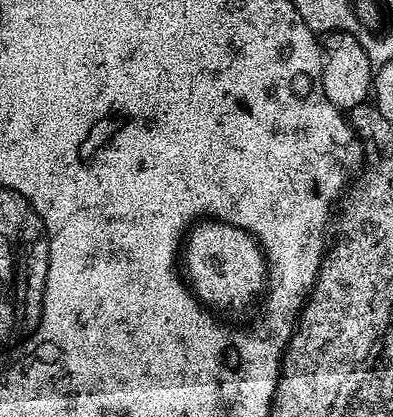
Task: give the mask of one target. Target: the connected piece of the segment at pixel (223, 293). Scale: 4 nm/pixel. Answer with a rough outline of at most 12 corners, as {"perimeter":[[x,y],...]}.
{"perimeter":[[200,220],[182,243],[196,301],[242,313],[266,290],[260,243]]}

